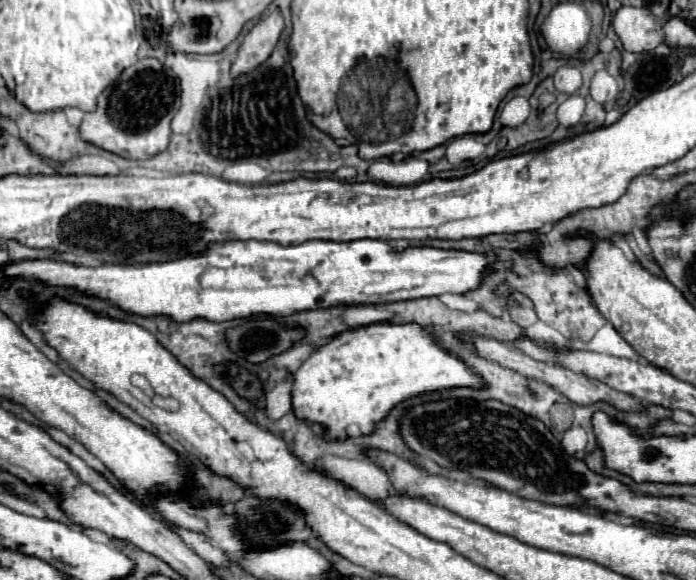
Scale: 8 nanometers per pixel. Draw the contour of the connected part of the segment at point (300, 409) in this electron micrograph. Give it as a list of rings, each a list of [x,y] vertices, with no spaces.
[[[374,323],[338,333],[330,343],[316,347],[310,357],[292,373],[292,411],[300,421],[322,425],[324,441],[346,441],[348,427],[356,425],[360,435],[372,435],[376,425],[384,421],[390,411],[412,397],[420,397],[434,391],[470,387],[484,389],[486,381],[480,373],[472,371],[470,365],[438,343],[436,335],[418,323]]]

